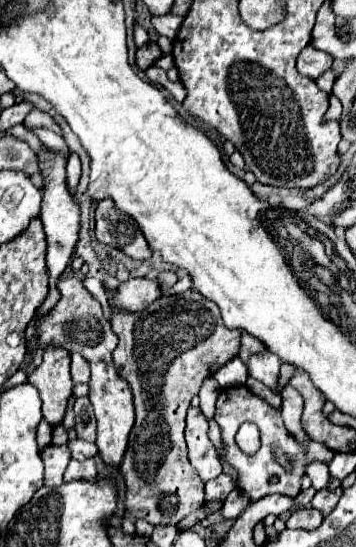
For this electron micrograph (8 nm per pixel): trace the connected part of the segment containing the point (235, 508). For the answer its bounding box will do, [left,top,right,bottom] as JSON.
[220,490,251,519]

